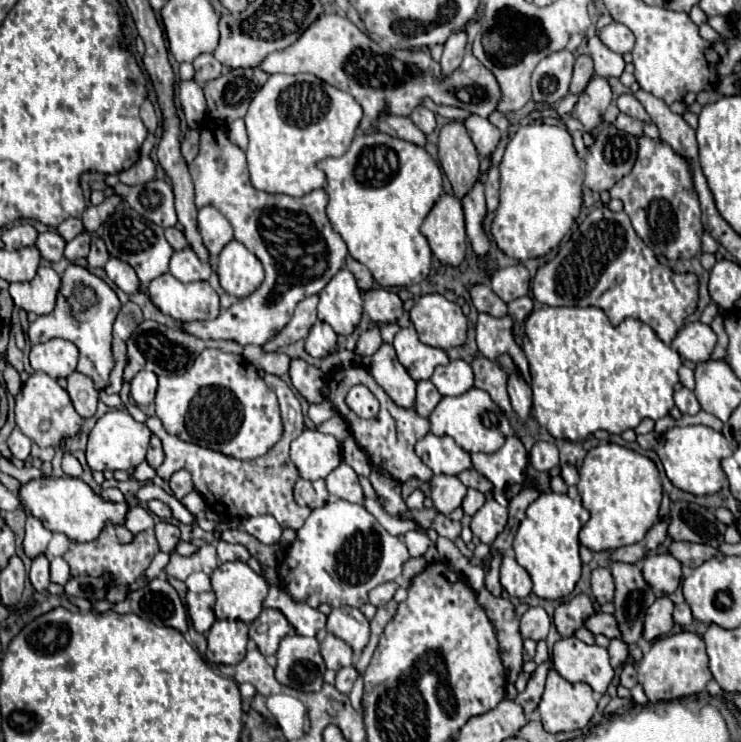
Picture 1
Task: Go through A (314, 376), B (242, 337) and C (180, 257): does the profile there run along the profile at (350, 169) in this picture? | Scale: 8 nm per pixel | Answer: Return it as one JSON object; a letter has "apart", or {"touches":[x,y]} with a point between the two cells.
{"A":"apart","B":{"touches":[330,222]},"C":"apart"}

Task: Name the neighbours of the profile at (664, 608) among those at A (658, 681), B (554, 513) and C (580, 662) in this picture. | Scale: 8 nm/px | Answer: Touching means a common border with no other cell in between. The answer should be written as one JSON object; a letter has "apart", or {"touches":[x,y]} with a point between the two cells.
{"A":{"touches":[660,637]},"B":"apart","C":"apart"}

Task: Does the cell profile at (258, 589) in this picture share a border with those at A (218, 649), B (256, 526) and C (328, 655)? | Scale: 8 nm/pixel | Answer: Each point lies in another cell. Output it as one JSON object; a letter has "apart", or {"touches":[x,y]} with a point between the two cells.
{"A":{"touches":[234,619]},"B":"apart","C":"apart"}

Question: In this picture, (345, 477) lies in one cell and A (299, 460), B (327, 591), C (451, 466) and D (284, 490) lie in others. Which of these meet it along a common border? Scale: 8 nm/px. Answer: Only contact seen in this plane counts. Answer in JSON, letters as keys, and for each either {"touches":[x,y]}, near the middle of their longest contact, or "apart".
{"A":{"touches":[333,469]},"B":{"touches":[347,500]},"C":"apart","D":"apart"}

